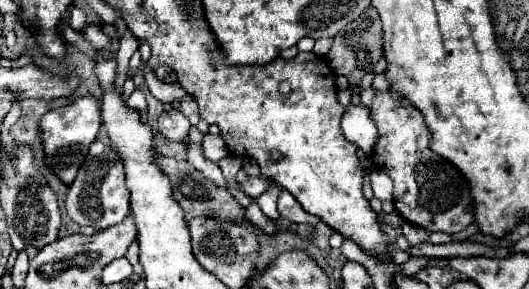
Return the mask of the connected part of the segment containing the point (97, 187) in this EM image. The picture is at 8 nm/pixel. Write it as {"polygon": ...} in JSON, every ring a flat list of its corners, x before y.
{"polygon":[[94,141,90,145,90,153,82,163,74,183,68,187,66,211,68,217,78,225,92,225,98,231,118,225,126,219,130,211,128,189,124,185,124,171,120,169,120,157,116,157,110,145,102,141]]}

